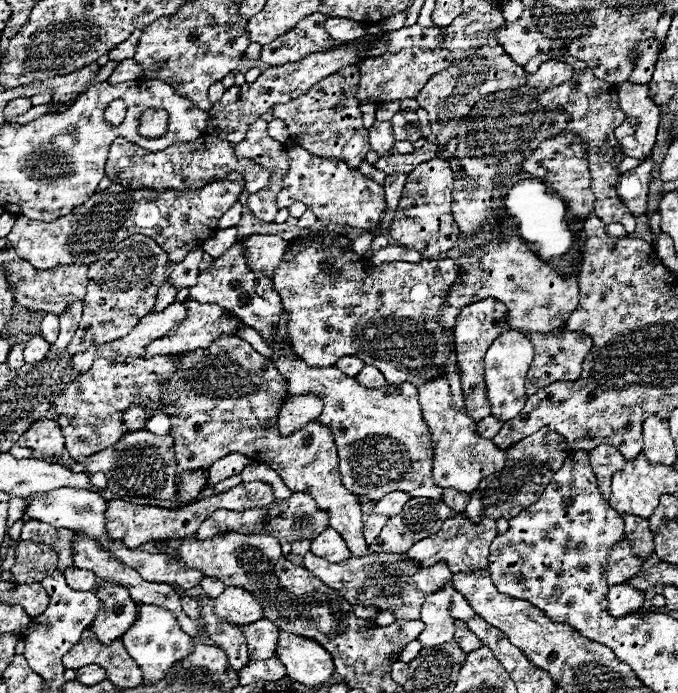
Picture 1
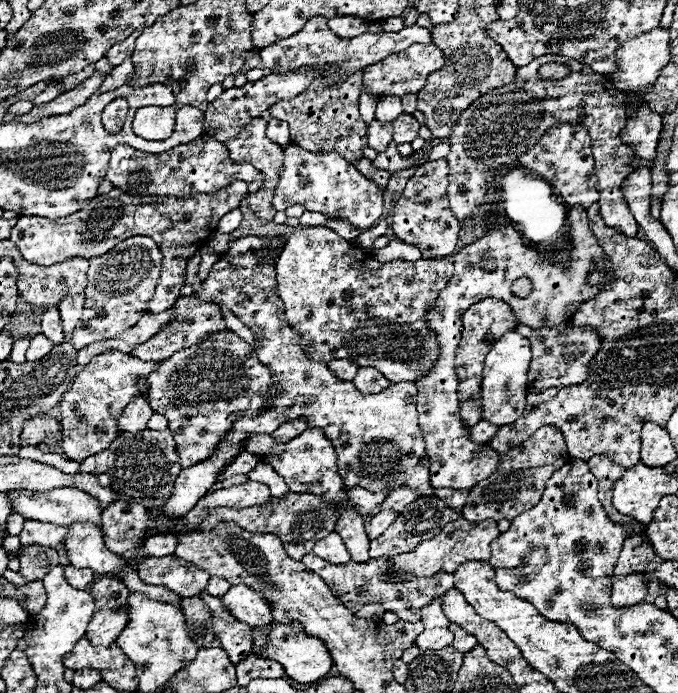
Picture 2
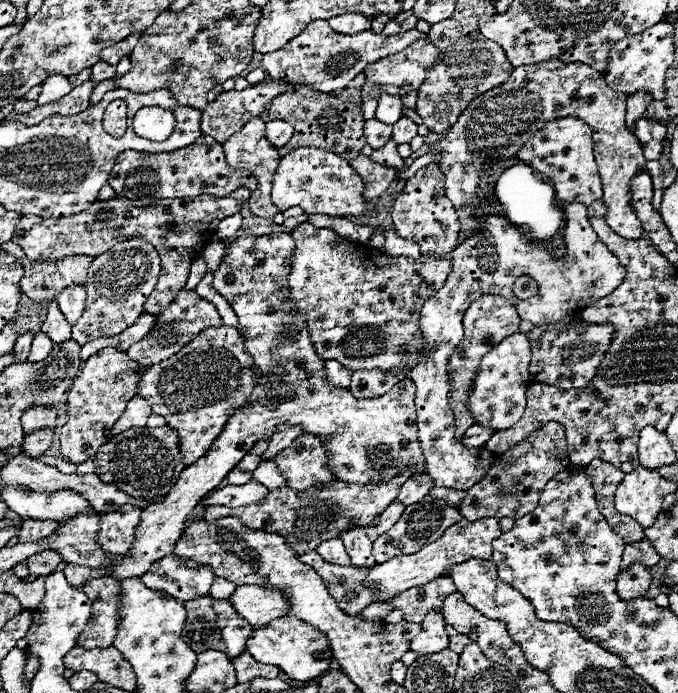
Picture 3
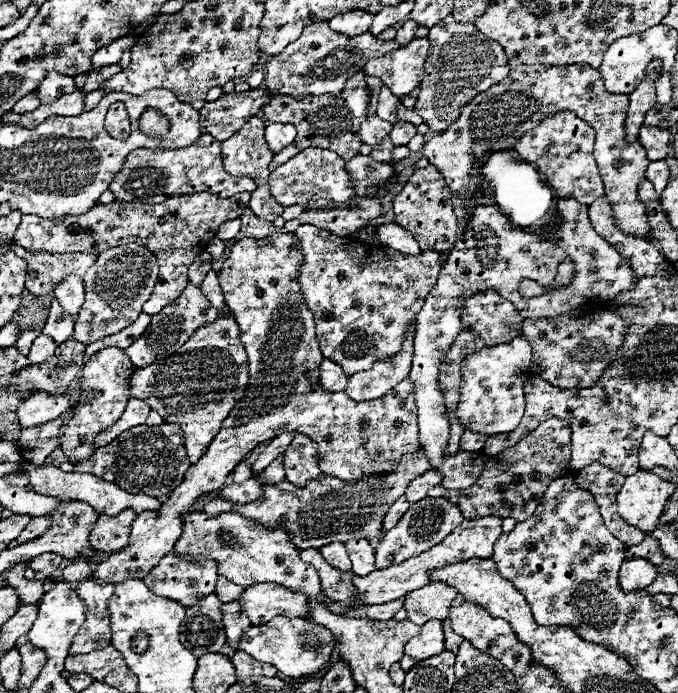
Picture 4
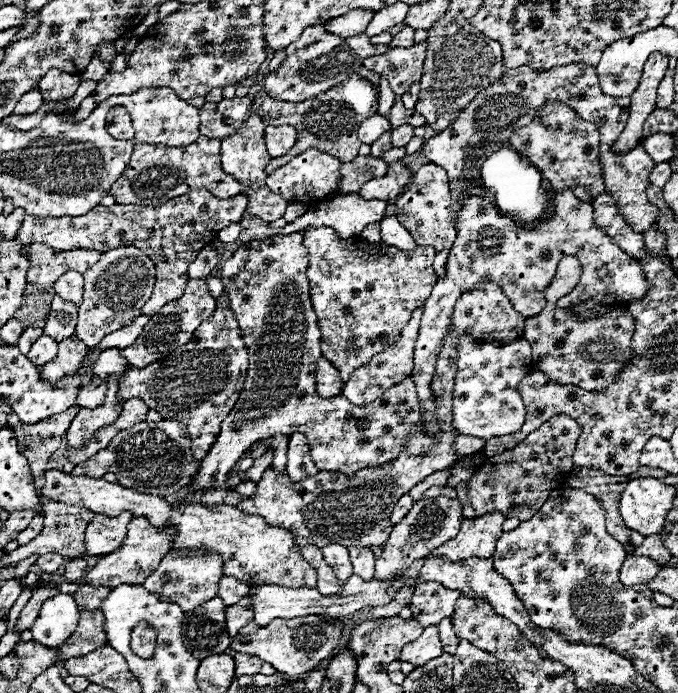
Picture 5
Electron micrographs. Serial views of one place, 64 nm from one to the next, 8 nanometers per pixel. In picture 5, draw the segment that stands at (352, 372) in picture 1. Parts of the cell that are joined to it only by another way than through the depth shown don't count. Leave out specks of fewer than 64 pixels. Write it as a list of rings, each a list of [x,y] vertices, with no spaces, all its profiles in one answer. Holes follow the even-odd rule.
[[[318,360],[316,366],[316,394],[320,398],[330,398],[336,396],[342,390],[342,380],[338,376],[338,370],[326,360]]]

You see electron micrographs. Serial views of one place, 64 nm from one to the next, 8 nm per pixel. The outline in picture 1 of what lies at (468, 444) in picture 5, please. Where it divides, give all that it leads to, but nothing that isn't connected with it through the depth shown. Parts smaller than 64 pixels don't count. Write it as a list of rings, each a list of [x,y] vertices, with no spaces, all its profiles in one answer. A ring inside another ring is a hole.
[[[486,416],[484,420],[478,422],[478,428],[476,430],[478,430],[478,434],[482,438],[494,438],[498,434],[498,428],[502,428],[502,422],[494,420],[492,416]]]

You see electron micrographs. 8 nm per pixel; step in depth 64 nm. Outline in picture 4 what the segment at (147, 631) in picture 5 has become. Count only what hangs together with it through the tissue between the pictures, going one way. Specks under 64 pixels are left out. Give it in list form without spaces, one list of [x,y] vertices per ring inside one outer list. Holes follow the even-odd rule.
[[[136,632],[132,638],[132,650],[138,654],[144,654],[148,650],[148,634],[146,632]]]

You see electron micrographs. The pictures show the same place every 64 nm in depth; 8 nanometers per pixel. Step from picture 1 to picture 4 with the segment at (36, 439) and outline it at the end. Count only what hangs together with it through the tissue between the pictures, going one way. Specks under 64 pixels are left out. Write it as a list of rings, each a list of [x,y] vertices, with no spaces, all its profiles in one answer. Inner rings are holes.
[[[30,392],[22,404],[18,406],[18,420],[20,426],[24,428],[32,428],[34,424],[42,424],[46,420],[54,420],[60,414],[68,412],[74,406],[74,396],[60,394],[60,396],[52,396],[48,392]]]

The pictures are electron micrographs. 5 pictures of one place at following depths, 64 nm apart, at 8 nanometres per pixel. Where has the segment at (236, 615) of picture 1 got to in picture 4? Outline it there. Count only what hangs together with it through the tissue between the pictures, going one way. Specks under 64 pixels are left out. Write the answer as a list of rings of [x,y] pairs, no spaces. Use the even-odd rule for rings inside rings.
[[[254,584],[248,586],[240,596],[242,610],[248,614],[254,626],[268,624],[274,616],[306,618],[308,596],[302,592],[292,592],[278,584]]]

